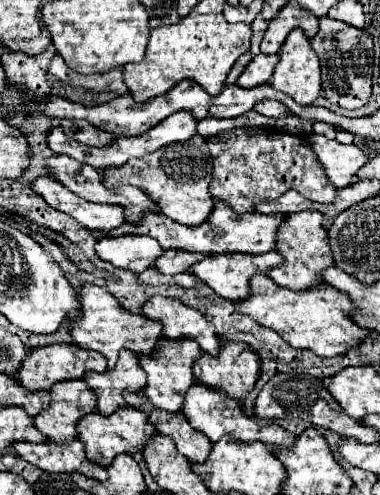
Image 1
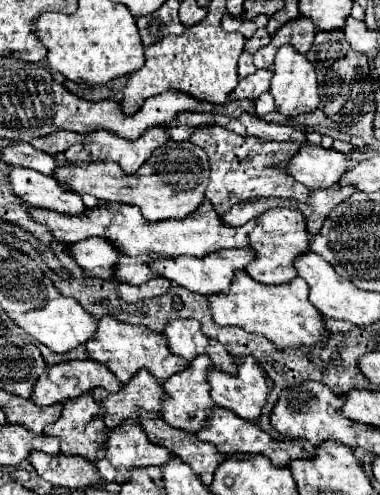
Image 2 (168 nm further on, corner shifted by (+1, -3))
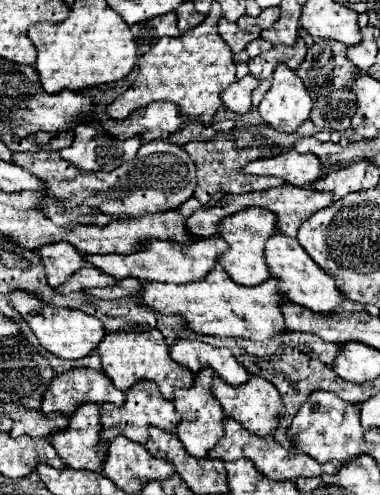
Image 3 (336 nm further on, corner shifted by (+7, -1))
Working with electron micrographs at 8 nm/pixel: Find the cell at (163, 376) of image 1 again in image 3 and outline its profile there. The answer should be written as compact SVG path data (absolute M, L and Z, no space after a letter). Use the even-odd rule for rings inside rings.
M202 368L196 374L196 380L190 388L176 390L176 410L180 414L180 424L176 428L176 436L182 440L184 448L194 456L194 458L208 458L208 452L218 444L220 436L224 434L224 410L220 402L216 402L212 394L212 380L214 380L214 370L212 368Z

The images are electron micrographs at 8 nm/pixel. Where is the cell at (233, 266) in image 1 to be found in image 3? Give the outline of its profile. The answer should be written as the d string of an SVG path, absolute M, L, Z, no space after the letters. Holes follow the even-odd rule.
M220 236L202 238L196 246L176 246L176 242L160 242L154 240L144 246L144 250L136 250L132 254L108 254L108 256L86 256L86 262L108 276L118 280L122 278L138 278L144 282L172 282L172 284L186 284L192 280L204 278L216 264L218 256L228 248L228 244Z

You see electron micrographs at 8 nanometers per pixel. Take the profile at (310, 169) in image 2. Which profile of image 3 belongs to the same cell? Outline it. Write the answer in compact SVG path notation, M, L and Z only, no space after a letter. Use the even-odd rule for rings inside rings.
M286 150L270 160L254 160L244 168L244 174L256 176L276 176L284 178L292 186L310 186L322 176L320 160L314 154L298 154L296 150Z

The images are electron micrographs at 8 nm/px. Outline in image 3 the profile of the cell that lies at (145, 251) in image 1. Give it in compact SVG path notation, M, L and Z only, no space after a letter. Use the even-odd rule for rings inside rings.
M56 242L44 248L38 248L38 256L44 262L46 278L52 288L66 282L78 268L82 268L84 256L68 242Z

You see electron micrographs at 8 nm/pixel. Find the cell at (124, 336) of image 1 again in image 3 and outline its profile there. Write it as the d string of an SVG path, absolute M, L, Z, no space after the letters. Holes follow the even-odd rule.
M158 330L150 332L114 332L106 334L98 344L98 354L102 358L104 374L114 382L114 386L122 392L130 390L140 380L154 382L166 400L174 400L174 390L192 386L192 372L178 362L174 362L168 354L168 344Z

